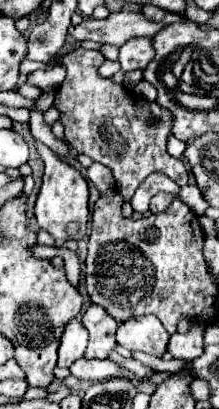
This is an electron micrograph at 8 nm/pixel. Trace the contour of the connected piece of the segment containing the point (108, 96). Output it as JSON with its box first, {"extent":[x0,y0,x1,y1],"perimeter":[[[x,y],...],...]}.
{"extent":[54,48,188,202],"perimeter":[[[78,48],[60,58],[66,66],[66,80],[58,90],[54,106],[62,110],[60,122],[66,130],[66,142],[78,152],[90,156],[94,162],[108,166],[114,172],[116,190],[126,202],[134,196],[136,188],[156,170],[174,178],[178,186],[188,184],[188,172],[180,158],[172,158],[166,152],[166,138],[172,134],[172,116],[156,102],[148,102],[142,96],[134,98],[114,84],[110,78],[98,74],[98,66],[104,56],[96,50]]]}

